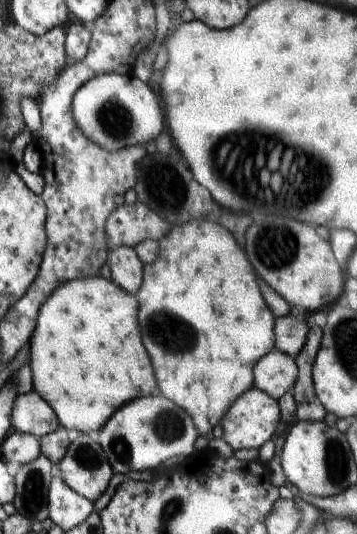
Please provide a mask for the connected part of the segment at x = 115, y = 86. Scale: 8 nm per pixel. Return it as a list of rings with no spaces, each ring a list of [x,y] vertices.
[[[133,74],[99,75],[86,82],[73,98],[74,120],[86,138],[110,152],[126,146],[147,144],[150,140],[157,140],[164,130],[162,106],[154,94],[147,83],[141,82]]]

